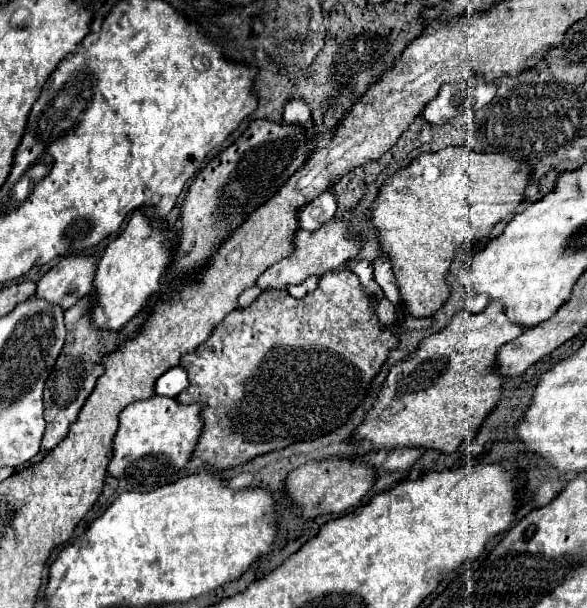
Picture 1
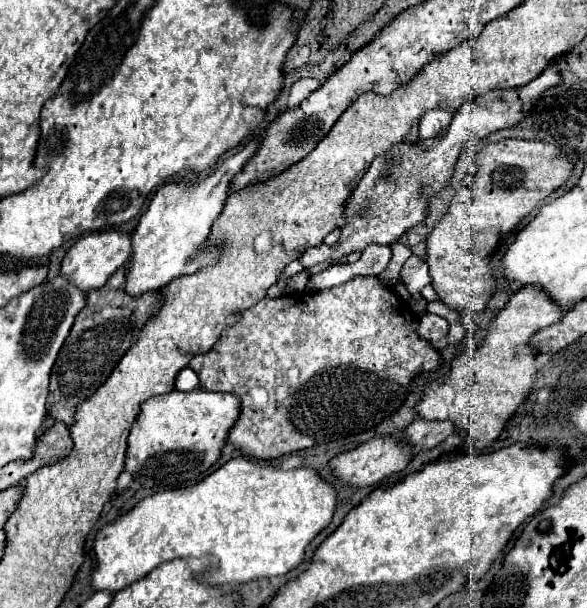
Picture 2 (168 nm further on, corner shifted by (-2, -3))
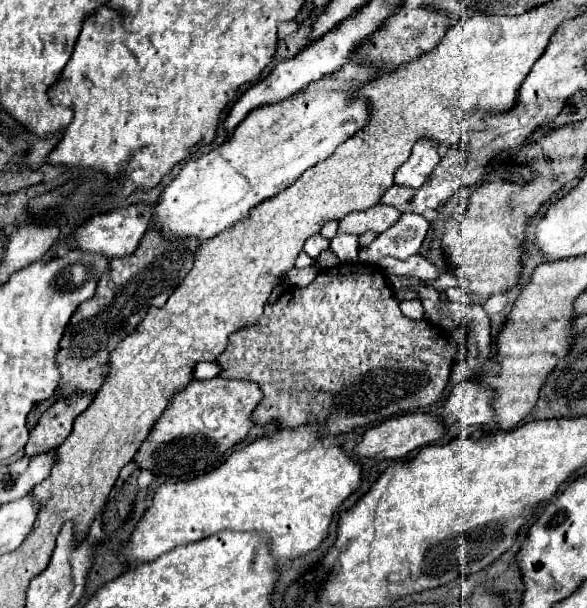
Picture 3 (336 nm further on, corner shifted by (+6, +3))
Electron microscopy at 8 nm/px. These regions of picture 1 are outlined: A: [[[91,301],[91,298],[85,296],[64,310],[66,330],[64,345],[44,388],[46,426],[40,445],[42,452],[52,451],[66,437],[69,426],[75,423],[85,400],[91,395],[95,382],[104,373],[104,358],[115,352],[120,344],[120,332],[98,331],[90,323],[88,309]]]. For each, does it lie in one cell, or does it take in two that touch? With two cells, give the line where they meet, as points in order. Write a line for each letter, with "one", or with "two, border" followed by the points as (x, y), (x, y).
A: one

